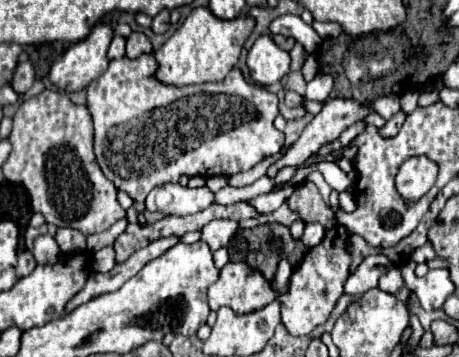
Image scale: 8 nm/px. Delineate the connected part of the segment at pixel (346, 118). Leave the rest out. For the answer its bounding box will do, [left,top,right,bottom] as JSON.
[268,99,376,175]

